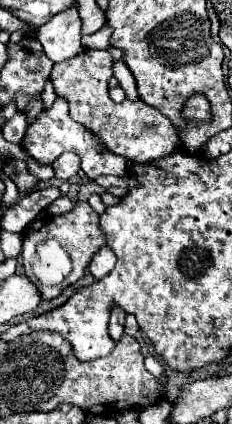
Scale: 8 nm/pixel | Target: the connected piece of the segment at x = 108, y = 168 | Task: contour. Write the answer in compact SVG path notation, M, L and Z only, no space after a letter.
M60 96L52 104L52 108L42 110L36 116L36 122L32 122L28 126L28 134L24 136L22 146L40 164L52 164L64 150L74 152L74 154L80 156L82 170L86 172L88 178L96 178L96 176L104 176L104 174L126 176L128 164L130 164L128 158L112 154L110 150L104 150L104 146L100 146L100 140L96 140L96 134L90 134L90 130L84 130L84 126L74 122L72 116L68 114L68 102L64 102L64 98L60 98Z

